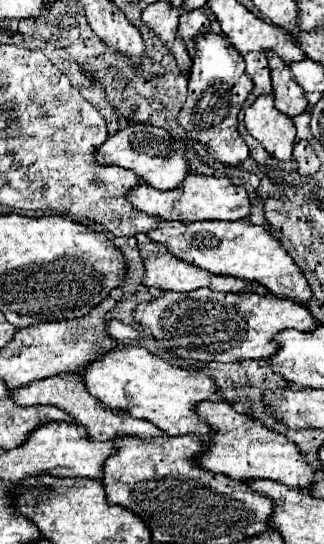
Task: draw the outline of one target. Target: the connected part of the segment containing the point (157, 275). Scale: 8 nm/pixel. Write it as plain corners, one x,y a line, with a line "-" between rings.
136,234
138,240
138,250
140,256
144,260
144,286
148,288
158,288
158,290
172,290
172,292
192,292
198,288
210,288
210,290
224,290
224,292
256,292
260,294
260,286
258,282
246,282
234,276
216,276
208,270
202,270
194,264
188,264
184,260
178,260
170,250
166,250
162,244
158,242
150,242
150,238
146,234

